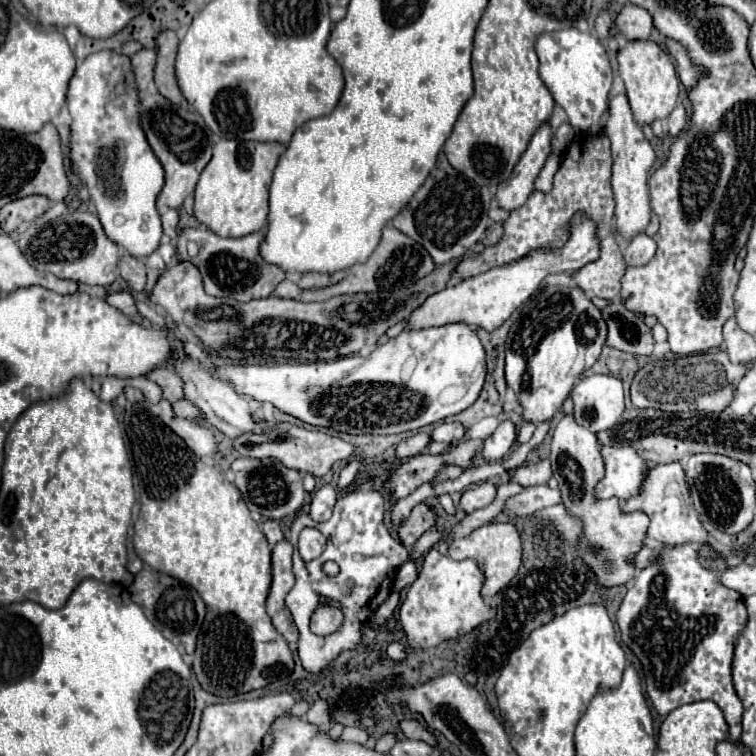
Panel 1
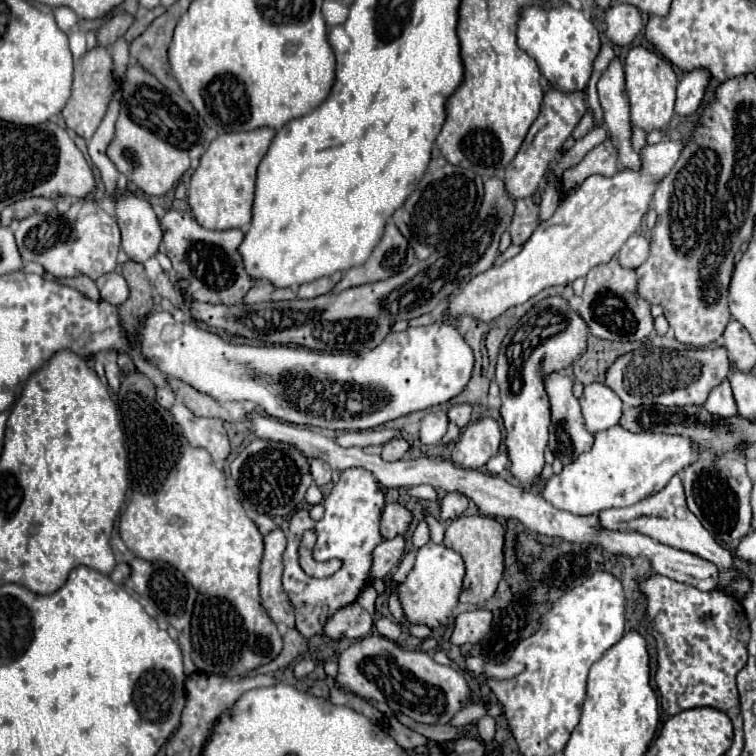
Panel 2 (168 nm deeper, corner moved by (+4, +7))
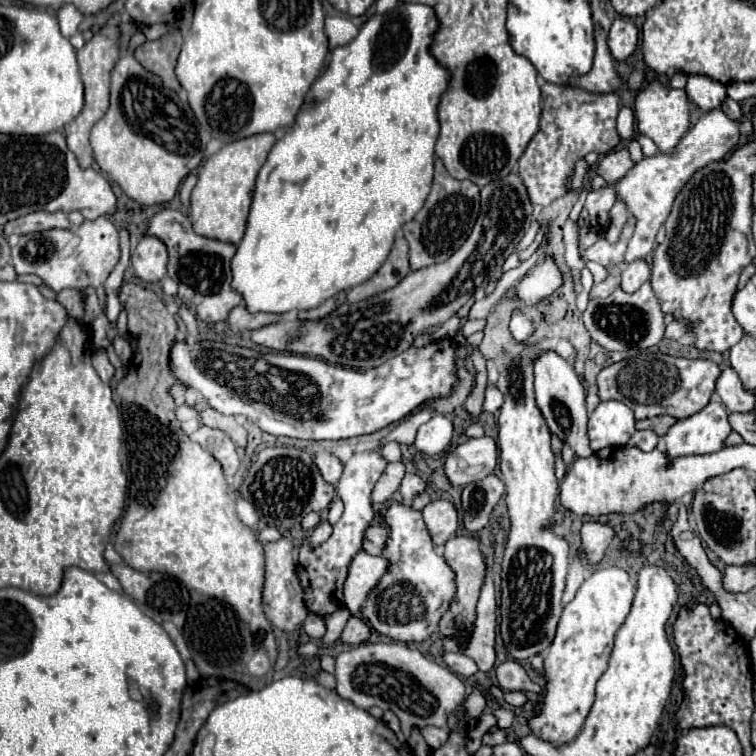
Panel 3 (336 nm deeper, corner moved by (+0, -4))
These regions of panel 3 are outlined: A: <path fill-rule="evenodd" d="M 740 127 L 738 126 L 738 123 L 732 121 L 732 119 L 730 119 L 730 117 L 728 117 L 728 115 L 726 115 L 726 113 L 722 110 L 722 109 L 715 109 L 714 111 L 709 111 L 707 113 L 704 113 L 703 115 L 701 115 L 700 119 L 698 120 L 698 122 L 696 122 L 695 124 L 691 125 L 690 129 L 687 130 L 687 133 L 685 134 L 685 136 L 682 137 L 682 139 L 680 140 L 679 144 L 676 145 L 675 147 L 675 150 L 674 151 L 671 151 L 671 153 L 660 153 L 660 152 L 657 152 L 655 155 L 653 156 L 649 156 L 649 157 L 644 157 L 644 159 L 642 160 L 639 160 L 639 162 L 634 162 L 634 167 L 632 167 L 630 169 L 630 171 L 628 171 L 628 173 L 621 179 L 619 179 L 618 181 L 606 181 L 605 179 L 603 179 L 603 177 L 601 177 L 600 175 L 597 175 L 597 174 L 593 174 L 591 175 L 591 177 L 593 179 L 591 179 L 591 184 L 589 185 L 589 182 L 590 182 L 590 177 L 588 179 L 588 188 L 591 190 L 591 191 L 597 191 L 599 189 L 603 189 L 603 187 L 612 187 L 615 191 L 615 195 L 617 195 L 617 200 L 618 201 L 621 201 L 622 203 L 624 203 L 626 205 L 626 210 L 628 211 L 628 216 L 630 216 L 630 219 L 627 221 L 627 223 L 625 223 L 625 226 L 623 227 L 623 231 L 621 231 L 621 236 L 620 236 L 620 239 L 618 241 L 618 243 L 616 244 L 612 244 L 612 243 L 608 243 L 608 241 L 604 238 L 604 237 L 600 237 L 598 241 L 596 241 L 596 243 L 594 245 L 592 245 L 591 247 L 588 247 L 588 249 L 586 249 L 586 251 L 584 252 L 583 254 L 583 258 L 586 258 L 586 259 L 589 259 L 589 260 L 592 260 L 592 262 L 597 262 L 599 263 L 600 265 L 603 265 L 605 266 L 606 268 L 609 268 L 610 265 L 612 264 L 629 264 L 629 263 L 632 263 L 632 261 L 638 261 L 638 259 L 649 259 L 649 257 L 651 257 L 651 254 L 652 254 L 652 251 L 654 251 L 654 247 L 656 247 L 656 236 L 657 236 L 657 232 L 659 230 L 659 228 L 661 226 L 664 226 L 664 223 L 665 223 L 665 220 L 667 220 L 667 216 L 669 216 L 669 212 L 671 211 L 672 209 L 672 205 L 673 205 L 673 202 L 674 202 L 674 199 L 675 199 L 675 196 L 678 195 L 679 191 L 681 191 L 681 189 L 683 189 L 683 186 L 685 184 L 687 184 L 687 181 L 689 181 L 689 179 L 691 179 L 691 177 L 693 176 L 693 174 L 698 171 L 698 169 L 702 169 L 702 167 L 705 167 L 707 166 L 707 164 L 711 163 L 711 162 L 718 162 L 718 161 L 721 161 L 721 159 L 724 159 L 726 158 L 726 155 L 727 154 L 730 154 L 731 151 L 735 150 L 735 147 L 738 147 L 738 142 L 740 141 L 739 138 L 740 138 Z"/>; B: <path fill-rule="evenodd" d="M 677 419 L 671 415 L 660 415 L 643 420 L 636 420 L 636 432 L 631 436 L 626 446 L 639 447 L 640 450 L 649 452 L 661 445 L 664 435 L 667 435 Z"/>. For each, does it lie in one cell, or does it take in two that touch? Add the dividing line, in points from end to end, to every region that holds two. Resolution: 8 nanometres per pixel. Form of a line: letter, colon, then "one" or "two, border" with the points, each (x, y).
A: two, border (630, 218), (633, 220), (633, 229), (622, 256), (624, 263)
B: two, border (636, 430), (649, 429), (661, 438)

